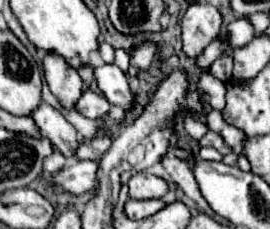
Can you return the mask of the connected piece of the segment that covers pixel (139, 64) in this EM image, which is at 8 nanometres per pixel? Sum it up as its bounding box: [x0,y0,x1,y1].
[126,42,158,78]

